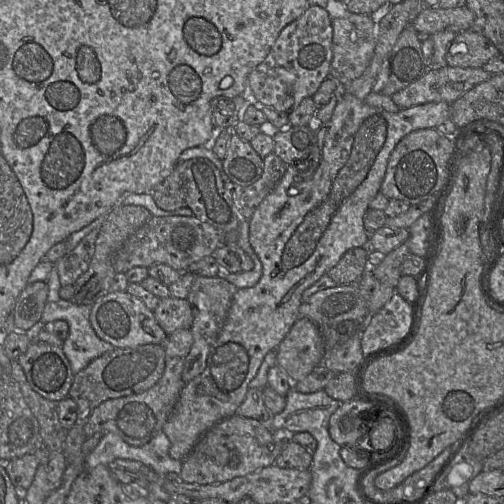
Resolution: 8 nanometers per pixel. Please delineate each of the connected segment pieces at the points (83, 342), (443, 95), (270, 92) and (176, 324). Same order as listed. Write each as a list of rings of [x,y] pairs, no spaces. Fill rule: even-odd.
[[[48,301],[41,321],[63,320],[69,325],[69,334],[64,339],[63,352],[69,360],[74,374],[84,369],[92,360],[112,351],[115,347],[100,339],[90,323],[91,306],[71,302],[64,306],[61,302]]]
[[[450,67],[428,70],[404,89],[391,95],[393,102],[405,109],[429,102],[453,103],[492,75],[483,68]]]
[[[309,6],[299,18],[281,31],[268,56],[249,74],[249,97],[259,106],[266,106],[278,112],[289,112],[305,98],[315,94],[321,83],[329,76],[332,59],[332,18],[323,7]]]
[[[160,298],[153,312],[157,322],[168,335],[179,329],[190,330],[194,319],[192,307],[186,299]]]

